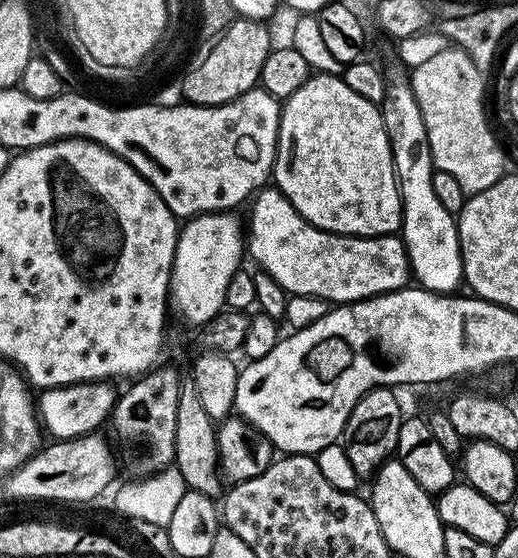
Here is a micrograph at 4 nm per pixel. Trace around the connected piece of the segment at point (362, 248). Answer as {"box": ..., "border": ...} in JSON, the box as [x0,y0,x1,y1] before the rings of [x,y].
{"box":[244,186,412,305],"border":[[[266,186],[261,189],[249,201],[250,221],[247,219],[244,224],[244,248],[250,256],[255,260],[257,267],[267,272],[283,290],[290,296],[315,296],[327,302],[333,302],[335,305],[350,304],[353,300],[367,300],[369,296],[382,296],[385,292],[395,292],[401,288],[407,287],[411,283],[412,273],[410,271],[410,259],[406,253],[406,245],[402,243],[397,235],[388,236],[340,236],[336,232],[325,232],[322,228],[312,226],[302,217],[299,212],[294,209],[292,202],[288,202],[288,198],[282,194],[282,191],[276,186]]]}

